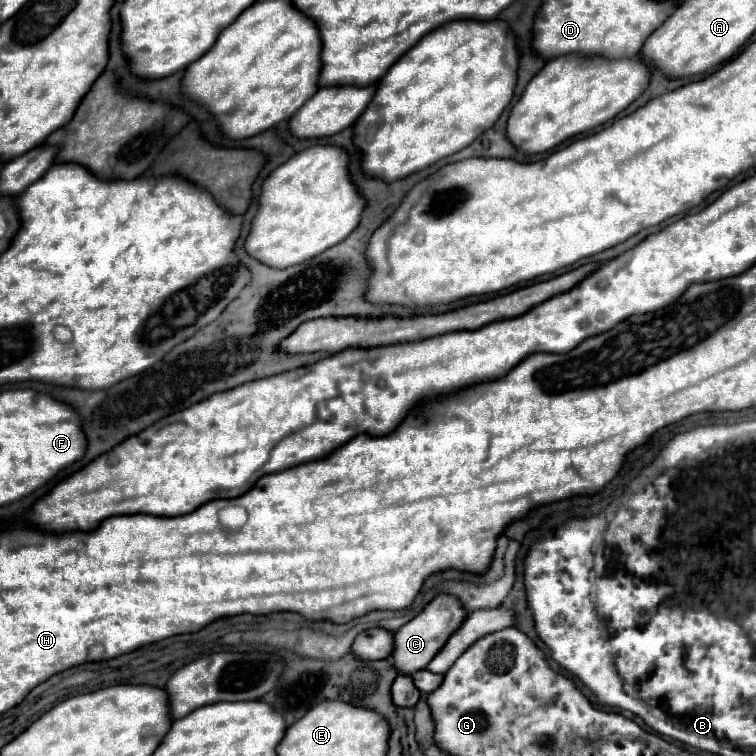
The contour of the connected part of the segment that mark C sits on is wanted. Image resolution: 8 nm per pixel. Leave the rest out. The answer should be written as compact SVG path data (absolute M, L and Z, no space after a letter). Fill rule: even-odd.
M440 592L438 596L434 596L434 600L408 624L404 624L396 634L394 634L394 658L392 664L398 668L400 674L414 674L420 668L426 668L426 664L440 652L440 648L448 642L448 638L460 628L460 624L466 620L468 612L464 610L462 602L452 596L452 594L444 594ZM444 600L448 604L450 610L450 618L444 618Z

